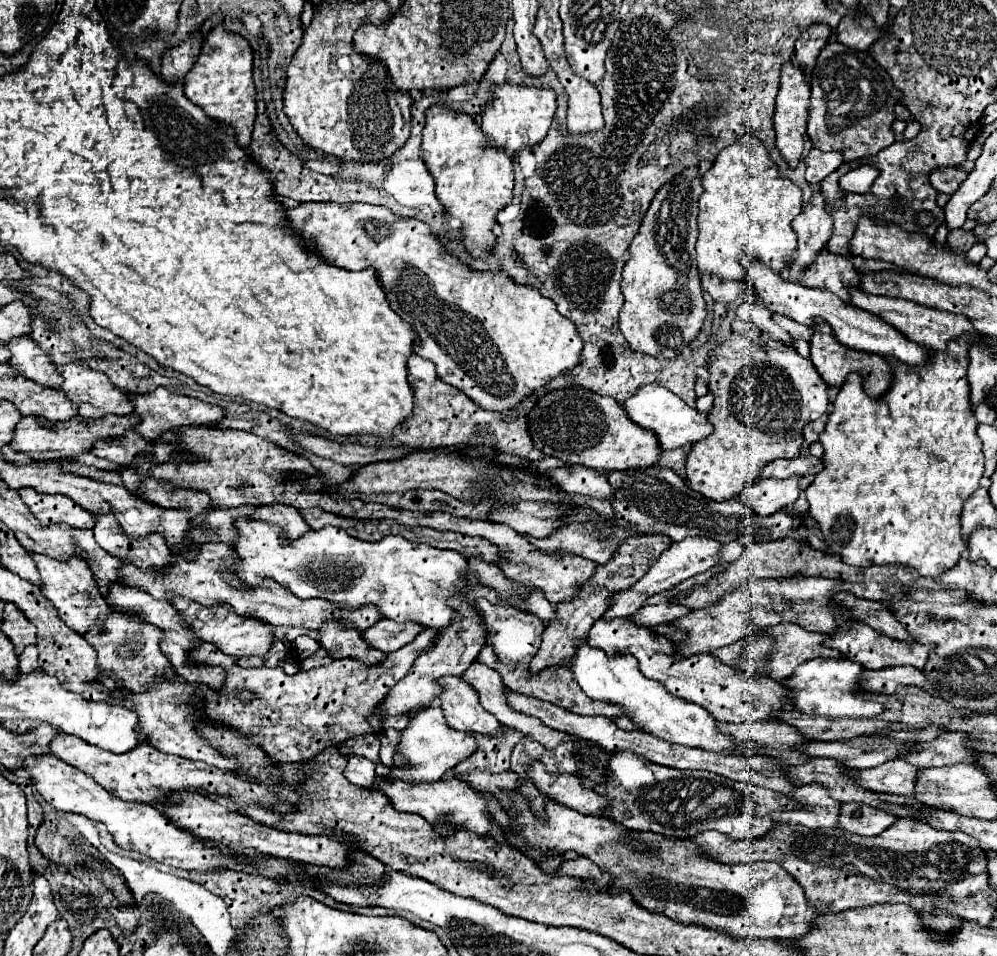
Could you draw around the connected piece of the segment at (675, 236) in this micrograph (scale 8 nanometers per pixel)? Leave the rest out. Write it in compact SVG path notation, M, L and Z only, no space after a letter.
M690 167L682 171L680 175L676 175L656 193L636 237L630 243L630 259L626 261L624 273L622 273L624 307L620 309L620 331L634 351L640 351L652 357L674 359L702 331L702 325L706 319L706 303L702 297L700 277L696 271L696 251L694 251L694 243L698 239L696 215L698 215L700 195L702 195L702 185L700 185L700 175L696 167Z

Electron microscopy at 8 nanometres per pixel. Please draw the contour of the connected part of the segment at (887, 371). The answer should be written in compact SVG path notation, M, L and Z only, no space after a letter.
M818 319L818 321L814 321L814 335L812 335L812 339L810 339L810 359L812 359L812 363L814 363L814 367L816 367L816 371L820 373L820 377L828 383L828 385L832 385L832 387L842 387L844 385L844 381L846 381L846 377L848 377L848 373L860 373L860 377L862 377L862 385L864 385L864 391L872 397L872 399L880 399L882 395L886 395L886 391L890 389L890 385L892 385L892 381L894 381L894 373L892 373L892 365L886 361L886 357L878 357L876 353L862 353L862 351L856 351L856 349L846 349L844 345L840 345L836 339L834 339L834 335L832 335L832 331L830 331L830 327L822 321L822 319Z

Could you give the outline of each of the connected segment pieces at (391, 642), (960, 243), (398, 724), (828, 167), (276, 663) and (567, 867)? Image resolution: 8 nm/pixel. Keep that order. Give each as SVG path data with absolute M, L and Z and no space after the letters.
M384 617L382 621L378 621L370 629L366 629L362 633L362 637L366 637L366 641L370 645L374 645L376 649L390 653L390 651L396 651L402 645L410 643L422 629L424 629L424 625L420 625L416 621L396 623L396 621L390 621Z
M954 229L952 233L950 233L950 239L948 239L948 243L946 243L946 247L950 247L954 253L958 253L958 255L962 255L962 253L966 253L972 245L976 245L978 241L976 241L976 237L972 235L972 231L962 231L962 229Z
M408 713L408 715L402 715L402 717L386 717L384 719L384 725L378 729L378 733L382 731L382 729L388 729L388 727L394 727L394 729L404 729L406 727L406 721L408 721L408 717L412 717L414 713Z
M814 147L804 157L804 163L806 163L806 181L816 185L842 165L842 153L824 153Z
M274 639L270 651L262 657L242 657L238 659L240 667L282 667L286 673L296 673L300 669L300 657L294 657L294 651L282 641Z
M580 855L578 859L572 859L572 861L564 861L560 865L560 869L558 869L558 875L572 875L572 877L582 877L582 879L594 879L596 889L604 889L604 887L608 887L608 881L614 881L608 873L604 873L604 869L594 865L584 855Z

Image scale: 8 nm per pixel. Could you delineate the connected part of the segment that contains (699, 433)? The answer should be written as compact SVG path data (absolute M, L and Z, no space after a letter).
M644 385L640 387L634 397L630 397L626 403L624 403L624 411L628 413L628 417L644 427L644 429L650 429L656 433L658 441L660 441L660 447L662 449L680 449L680 447L692 447L696 441L702 441L704 437L708 437L714 427L712 423L708 421L706 415L702 415L700 411L696 411L694 407L688 407L678 395L674 395L672 391L668 391L666 387L662 385Z

